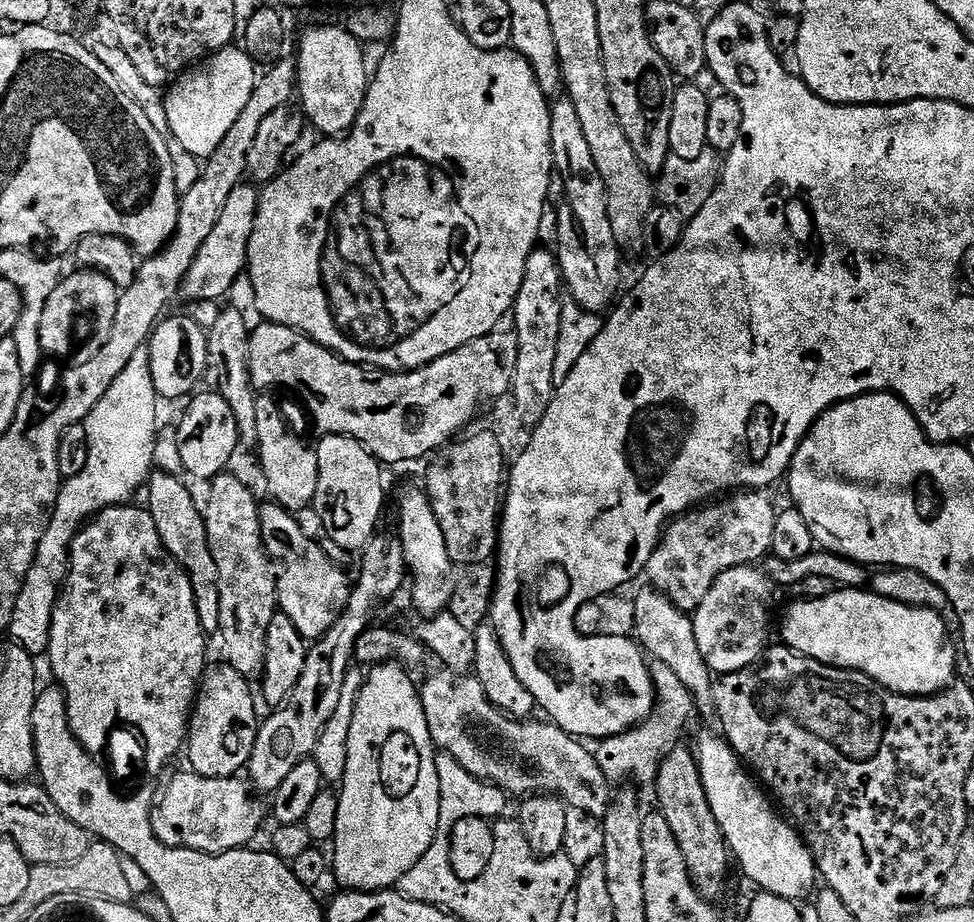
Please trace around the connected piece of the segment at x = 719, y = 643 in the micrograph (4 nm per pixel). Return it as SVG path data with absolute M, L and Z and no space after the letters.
M743 564L714 578L710 594L702 598L692 616L698 650L713 673L737 672L760 659L769 647L768 631L772 628L772 595L778 588L760 566Z

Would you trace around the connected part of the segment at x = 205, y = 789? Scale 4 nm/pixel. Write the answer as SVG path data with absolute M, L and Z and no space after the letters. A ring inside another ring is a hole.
M191 770L178 773L160 793L155 793L150 809L152 833L171 848L189 848L215 856L245 847L255 838L264 814L266 818L266 808L248 797L249 789L241 780L230 776L206 778Z

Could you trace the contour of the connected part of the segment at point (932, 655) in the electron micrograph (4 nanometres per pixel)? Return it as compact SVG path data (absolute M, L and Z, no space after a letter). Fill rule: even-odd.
M834 590L829 596L820 596L817 600L800 600L784 616L784 640L787 647L793 648L796 652L804 656L814 658L823 664L831 664L833 668L849 668L852 672L866 674L876 683L884 688L889 688L891 692L898 692L902 696L935 696L937 692L943 692L949 684L953 683L956 672L956 656L958 660L958 648L952 645L952 636L948 633L948 624L941 613L929 608L915 608L902 602L894 602L890 598L877 596L871 590Z

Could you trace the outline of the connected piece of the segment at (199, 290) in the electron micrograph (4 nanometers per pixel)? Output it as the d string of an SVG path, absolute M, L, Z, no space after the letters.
M248 182L239 184L230 194L230 198L226 198L226 206L222 206L222 218L214 222L214 231L211 232L210 238L206 238L206 242L202 242L202 250L198 250L190 270L180 283L178 296L181 301L184 299L188 300L187 302L220 302L229 295L235 279L244 274L248 267L248 247L259 205L260 192Z

